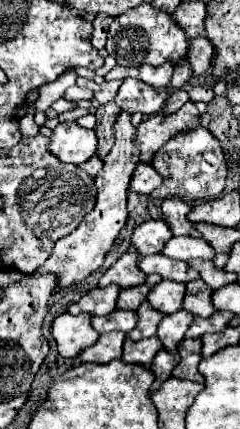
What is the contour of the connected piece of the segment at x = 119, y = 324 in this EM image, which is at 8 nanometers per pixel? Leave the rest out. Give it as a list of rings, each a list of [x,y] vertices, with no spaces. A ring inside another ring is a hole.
[[[114,310],[108,316],[92,316],[92,328],[98,334],[106,334],[112,330],[130,332],[136,326],[136,312],[132,310]]]

